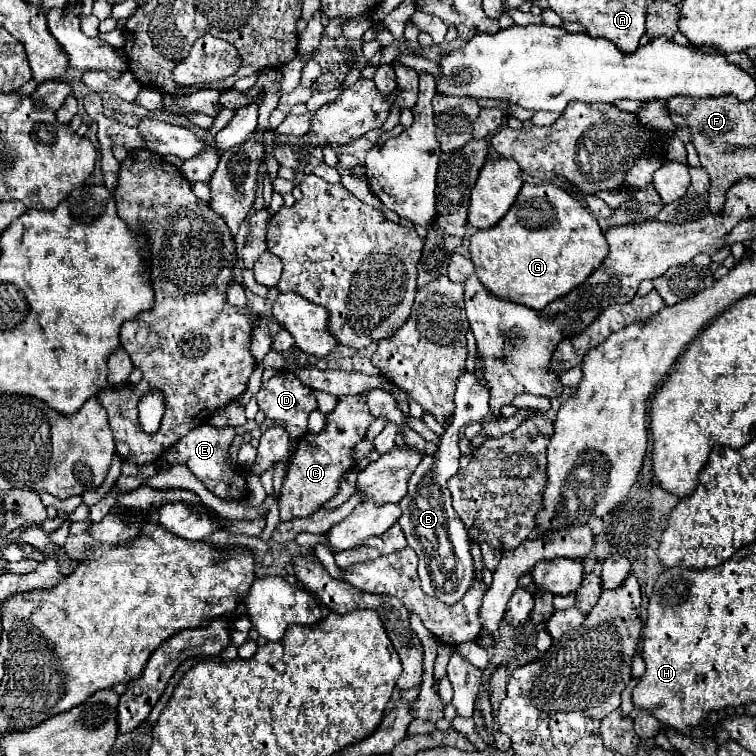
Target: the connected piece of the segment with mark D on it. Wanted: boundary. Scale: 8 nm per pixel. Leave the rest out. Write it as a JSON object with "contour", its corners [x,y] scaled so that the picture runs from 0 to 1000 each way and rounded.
{"contour":[[[370,491],[339,520],[341,538],[354,554],[376,560],[384,578],[405,573],[407,549],[421,538],[410,512],[405,512],[386,491]]]}

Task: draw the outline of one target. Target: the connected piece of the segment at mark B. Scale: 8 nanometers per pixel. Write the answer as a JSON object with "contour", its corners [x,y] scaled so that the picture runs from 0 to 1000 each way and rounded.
{"contour":[[[603,567],[587,570],[579,583],[579,594],[574,602],[561,602],[556,615],[542,631],[540,652],[526,665],[532,673],[532,681],[526,687],[540,721],[550,729],[556,747],[553,761],[561,784],[587,795],[590,800],[601,800],[608,795],[608,790],[619,782],[619,774],[627,763],[627,745],[622,734],[622,713],[619,705],[606,684],[606,679],[598,673],[598,657],[590,644],[590,636],[603,628],[608,594],[606,594],[606,573]]]}

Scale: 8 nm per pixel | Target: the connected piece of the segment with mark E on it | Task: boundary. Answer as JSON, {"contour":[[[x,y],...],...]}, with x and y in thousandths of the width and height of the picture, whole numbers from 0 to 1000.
{"contour":[[[265,562],[265,567],[254,567],[246,578],[241,578],[228,594],[220,597],[220,602],[214,602],[222,612],[243,612],[249,615],[249,620],[288,657],[294,660],[307,660],[307,663],[320,663],[328,649],[325,649],[325,639],[320,634],[317,626],[304,623],[299,615],[299,604],[302,604],[302,591],[307,586],[312,575],[312,567],[304,562],[296,565],[283,565],[283,562]]]}

